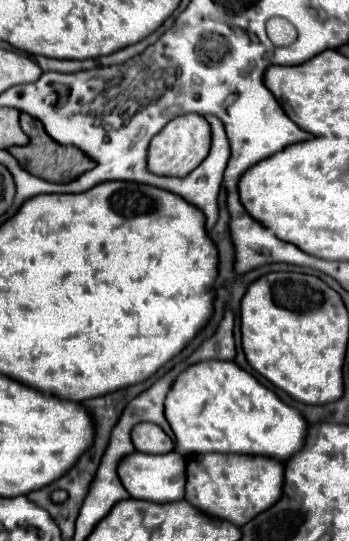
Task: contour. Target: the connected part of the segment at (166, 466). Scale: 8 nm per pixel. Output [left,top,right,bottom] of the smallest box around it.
[116,452,184,502]

